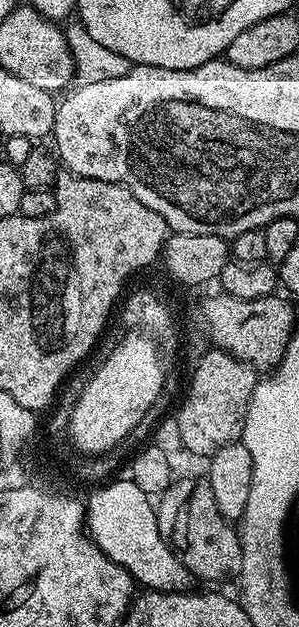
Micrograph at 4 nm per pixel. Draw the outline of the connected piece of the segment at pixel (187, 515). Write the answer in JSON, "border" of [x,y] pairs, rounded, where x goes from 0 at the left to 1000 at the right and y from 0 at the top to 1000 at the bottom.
{"border":[[[686,761],[609,762],[572,769],[565,778],[525,796],[528,847],[562,868],[562,874],[595,890],[595,898],[622,907],[625,917],[652,915],[689,928],[756,928],[793,923],[806,912],[809,853],[776,841],[773,828],[749,825],[722,804],[722,791],[709,785],[699,767]]]}

